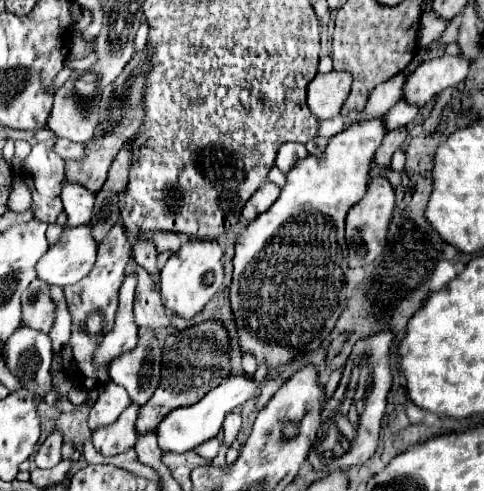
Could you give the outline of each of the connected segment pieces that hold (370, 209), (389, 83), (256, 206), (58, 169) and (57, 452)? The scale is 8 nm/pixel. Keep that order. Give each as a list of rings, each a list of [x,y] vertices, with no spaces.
[[[375,176],[369,182],[367,194],[363,200],[359,200],[347,214],[347,246],[349,246],[349,266],[367,266],[371,264],[377,256],[383,254],[383,248],[387,244],[387,232],[389,232],[389,222],[393,216],[395,208],[395,190],[389,184],[385,176]]]
[[[397,74],[391,80],[385,80],[383,84],[379,84],[367,102],[367,108],[361,112],[361,120],[373,118],[373,116],[383,116],[387,114],[387,110],[403,96],[403,84],[407,80],[407,74]]]
[[[263,182],[263,186],[255,192],[255,196],[251,196],[251,200],[247,200],[245,208],[243,208],[243,218],[245,220],[255,220],[255,216],[259,216],[259,212],[263,212],[265,208],[269,208],[277,198],[279,198],[281,188],[273,182]]]
[[[55,138],[35,144],[23,164],[25,184],[33,192],[31,210],[35,218],[43,222],[55,222],[63,212],[63,204],[59,200],[61,182],[65,178],[63,166],[63,158],[55,152]]]
[[[53,428],[53,432],[45,438],[45,442],[39,446],[35,464],[37,468],[51,468],[61,462],[61,446],[63,446],[63,434]]]

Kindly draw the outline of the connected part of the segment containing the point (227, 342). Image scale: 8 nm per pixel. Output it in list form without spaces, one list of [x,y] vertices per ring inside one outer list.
[[[207,320],[197,326],[185,328],[181,332],[175,332],[167,336],[163,346],[163,368],[161,368],[161,384],[153,398],[141,408],[141,414],[137,418],[137,432],[149,432],[155,430],[157,424],[175,408],[191,406],[199,402],[209,390],[217,388],[227,376],[231,366],[231,338],[223,322],[219,320]]]

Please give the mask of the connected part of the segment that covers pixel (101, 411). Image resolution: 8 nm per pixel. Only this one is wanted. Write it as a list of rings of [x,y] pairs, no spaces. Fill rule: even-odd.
[[[107,382],[99,390],[99,398],[89,412],[89,428],[95,430],[99,426],[107,426],[119,418],[123,410],[131,406],[131,398],[127,396],[125,388],[119,388],[115,382]]]

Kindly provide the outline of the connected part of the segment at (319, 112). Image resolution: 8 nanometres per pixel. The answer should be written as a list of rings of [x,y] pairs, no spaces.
[[[347,72],[317,74],[307,86],[307,104],[319,120],[335,118],[351,92],[353,78]]]

